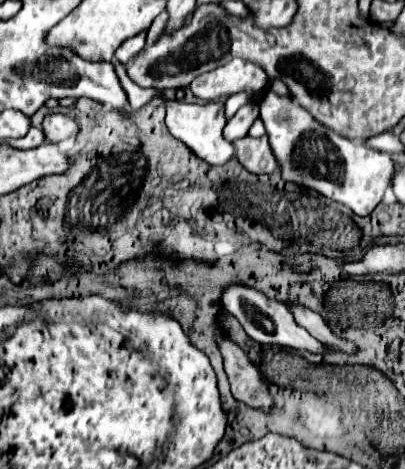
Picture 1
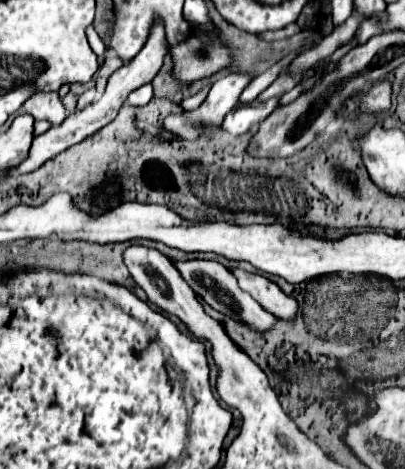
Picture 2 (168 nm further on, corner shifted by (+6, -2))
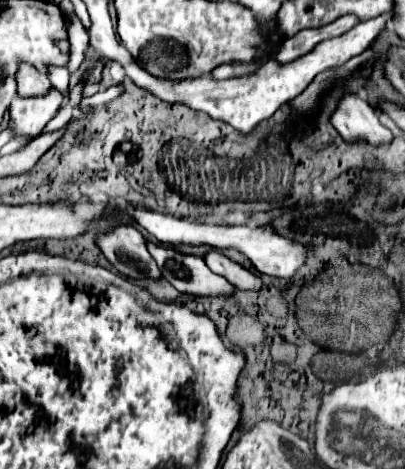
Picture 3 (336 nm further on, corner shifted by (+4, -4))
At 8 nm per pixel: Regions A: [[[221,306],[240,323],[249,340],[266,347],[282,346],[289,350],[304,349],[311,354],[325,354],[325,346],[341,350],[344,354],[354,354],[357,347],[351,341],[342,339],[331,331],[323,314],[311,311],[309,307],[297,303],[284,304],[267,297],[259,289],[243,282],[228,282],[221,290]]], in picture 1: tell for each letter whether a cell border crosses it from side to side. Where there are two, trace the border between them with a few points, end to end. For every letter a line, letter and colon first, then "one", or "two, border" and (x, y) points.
A: two, border (287, 304), (287, 309), (293, 319), (324, 346)

